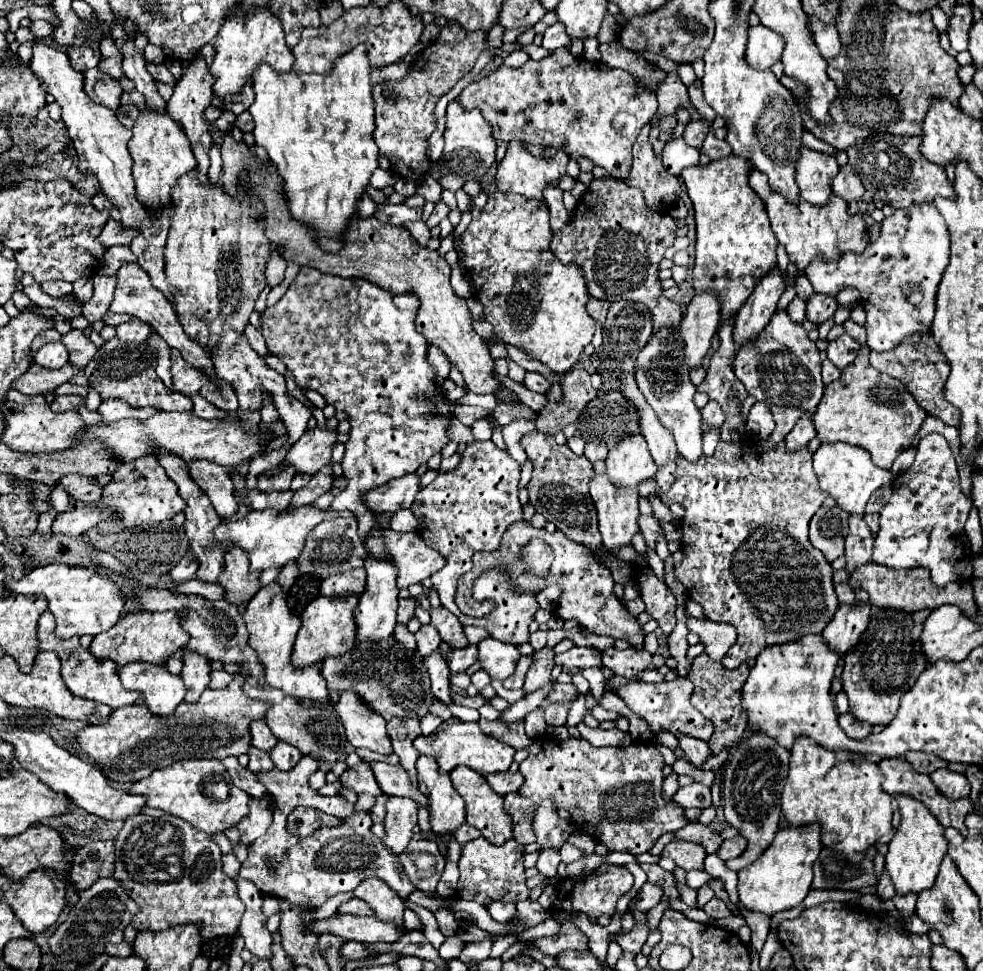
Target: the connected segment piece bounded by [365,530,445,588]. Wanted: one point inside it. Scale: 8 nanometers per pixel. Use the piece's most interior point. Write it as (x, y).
(415, 561)

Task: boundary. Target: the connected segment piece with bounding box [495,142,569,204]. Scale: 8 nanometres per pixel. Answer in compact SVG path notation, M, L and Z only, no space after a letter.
M511 142L507 148L507 154L503 158L503 162L497 168L497 190L499 192L519 192L523 194L527 200L537 200L537 202L545 202L543 198L543 190L547 186L559 186L561 176L565 176L565 168L567 168L569 158L565 154L557 154L551 160L539 160L535 156L531 156L525 146L521 146L521 142Z

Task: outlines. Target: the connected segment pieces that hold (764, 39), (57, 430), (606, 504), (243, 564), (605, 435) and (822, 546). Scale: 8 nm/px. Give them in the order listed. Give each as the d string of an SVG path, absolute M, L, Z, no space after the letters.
M759 24L755 28L749 28L745 60L755 70L769 70L775 62L781 60L783 46L785 46L785 42L783 42L781 34Z
M9 390L5 404L3 404L3 418L5 418L5 430L1 434L1 440L17 452L59 452L75 446L75 434L83 430L85 422L81 420L77 410L67 410L61 414L55 414L49 404L45 402L43 394L25 396L17 390Z
M595 474L591 484L591 498L599 514L599 532L607 550L631 546L633 536L639 532L639 492L617 490L605 474Z
M239 550L237 554L229 554L229 558L225 558L225 572L221 574L219 584L227 592L225 600L239 604L259 590L259 574L249 572L249 560Z
M619 390L599 392L577 420L577 434L583 438L601 440L607 448L617 446L625 436L639 434L639 410L631 404L631 400Z
M839 506L819 508L811 518L811 544L819 548L829 562L843 556L847 518L849 514L845 514Z

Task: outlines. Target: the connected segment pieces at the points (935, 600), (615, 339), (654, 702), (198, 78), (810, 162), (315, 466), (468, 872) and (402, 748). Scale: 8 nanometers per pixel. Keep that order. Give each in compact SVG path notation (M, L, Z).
M867 562L865 566L857 568L849 576L849 584L853 590L865 590L871 598L871 604L879 608L893 608L893 610L903 610L907 614L913 614L917 610L929 608L935 610L941 604L955 604L957 606L957 582L949 582L949 586L937 588L933 586L929 572L915 568L915 570L893 570L885 566L877 566L873 562Z
M629 300L611 302L607 318L603 322L603 344L601 344L601 350L595 352L599 360L597 374L609 382L635 376L637 354L645 348L645 342L649 342L649 338L651 338L651 318L645 306L641 306L639 302L629 302Z
M675 678L671 682L663 680L659 684L647 684L647 682L629 682L615 690L615 694L637 714L641 716L653 734L659 732L671 732L675 736L693 736L699 740L709 740L713 734L713 724L697 712L697 708L691 706L689 696L693 694L693 684L687 678Z
M197 58L195 64L191 64L185 72L183 72L183 80L175 84L175 92L171 96L171 100L167 102L167 114L183 128L185 136L189 138L191 142L191 150L195 154L195 160L197 160L197 178L199 182L207 182L207 170L209 170L209 148L211 148L211 136L209 136L209 130L213 128L211 122L207 122L203 118L203 110L211 104L211 96L213 96L213 76L209 74L205 62L201 58Z
M801 148L801 158L797 162L797 184L801 188L801 198L815 204L827 206L831 198L831 182L839 174L839 164L835 156Z
M327 426L311 428L291 446L279 466L293 466L301 474L317 474L323 466L331 462L331 448L335 444L335 436L337 432L331 432Z
M477 838L461 846L461 858L459 858L459 870L461 878L457 882L457 896L463 900L475 900L483 906L489 906L491 902L523 902L529 898L531 890L525 884L525 870L523 870L523 846L515 840L509 840L501 846L495 846L487 842L485 838Z
M391 718L387 722L387 734L391 738L393 752L401 758L401 766L407 770L415 787L418 787L415 763L419 752L413 748L413 740L421 734L419 722L419 718Z

